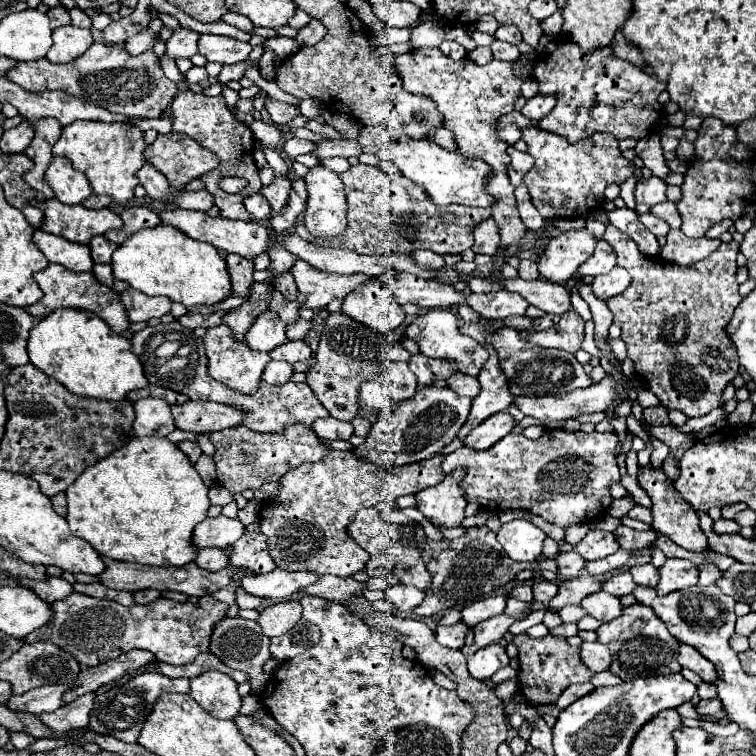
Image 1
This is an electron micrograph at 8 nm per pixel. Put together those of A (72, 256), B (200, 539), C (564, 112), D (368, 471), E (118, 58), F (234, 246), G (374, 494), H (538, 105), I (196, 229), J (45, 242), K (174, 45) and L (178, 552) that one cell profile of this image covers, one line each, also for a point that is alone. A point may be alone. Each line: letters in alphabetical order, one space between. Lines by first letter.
A J
B
C
D G
E
F I
H
K
L

